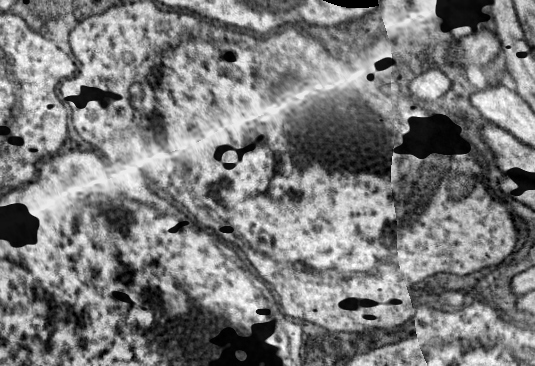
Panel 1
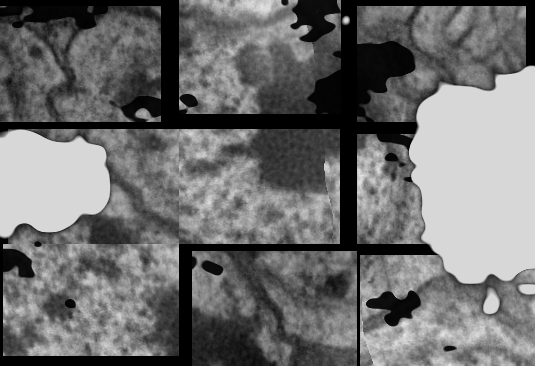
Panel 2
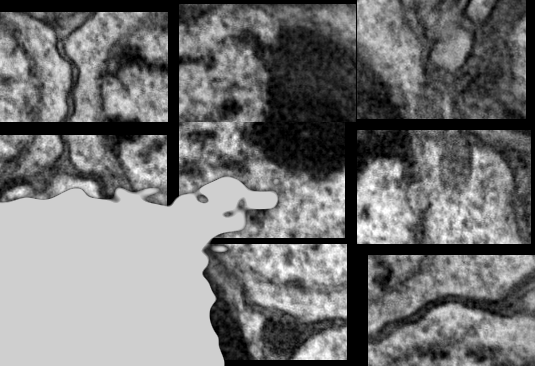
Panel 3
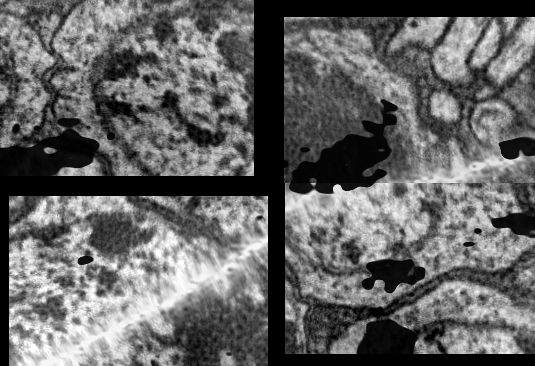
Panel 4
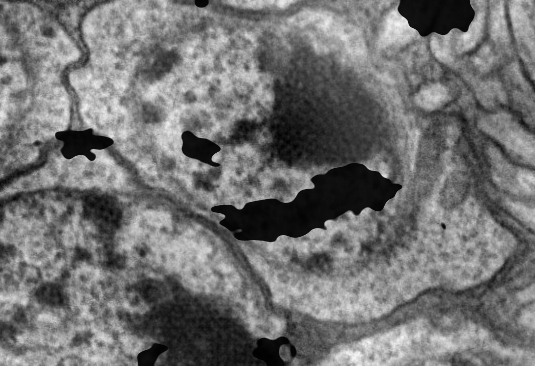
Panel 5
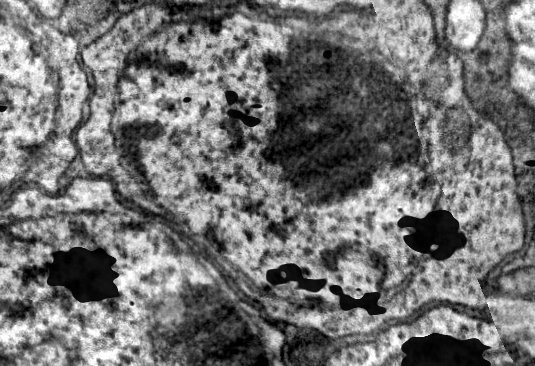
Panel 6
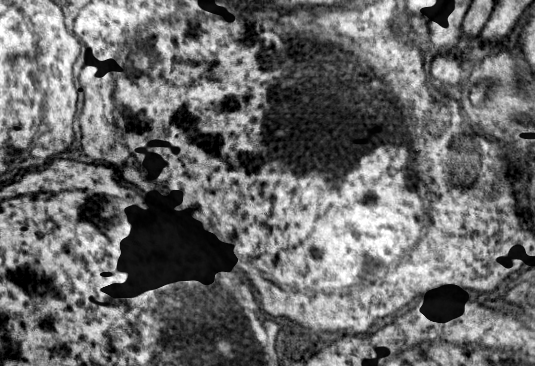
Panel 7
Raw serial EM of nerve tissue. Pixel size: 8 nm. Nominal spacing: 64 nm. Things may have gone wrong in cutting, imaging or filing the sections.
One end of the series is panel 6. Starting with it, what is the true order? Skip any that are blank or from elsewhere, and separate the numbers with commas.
6, 3, 7, 4, 2, 5, 1

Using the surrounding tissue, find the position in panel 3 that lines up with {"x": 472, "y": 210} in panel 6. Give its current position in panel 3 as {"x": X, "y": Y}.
{"x": 478, "y": 229}

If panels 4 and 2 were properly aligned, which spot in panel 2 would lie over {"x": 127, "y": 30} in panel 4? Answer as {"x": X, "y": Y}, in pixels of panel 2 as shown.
{"x": 143, "y": 53}

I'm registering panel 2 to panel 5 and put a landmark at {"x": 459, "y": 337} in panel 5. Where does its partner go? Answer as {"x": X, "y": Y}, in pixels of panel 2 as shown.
{"x": 468, "y": 335}

